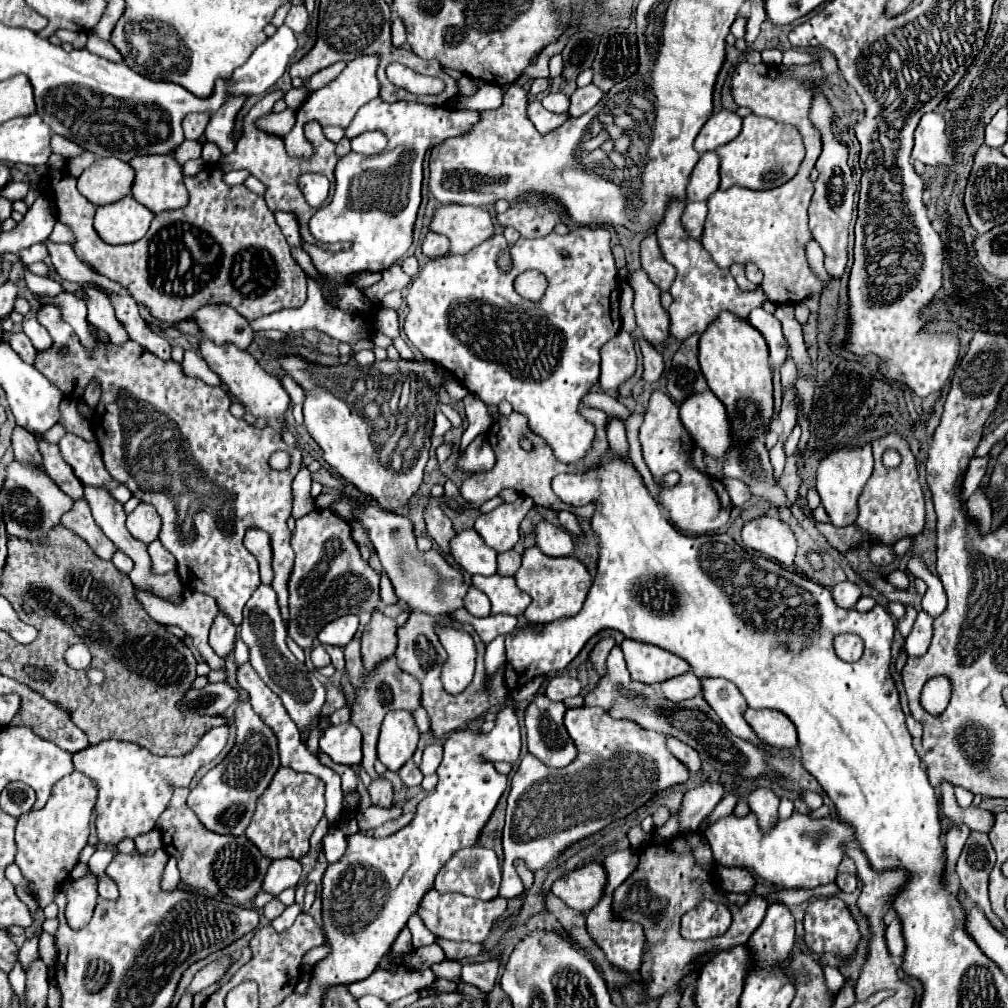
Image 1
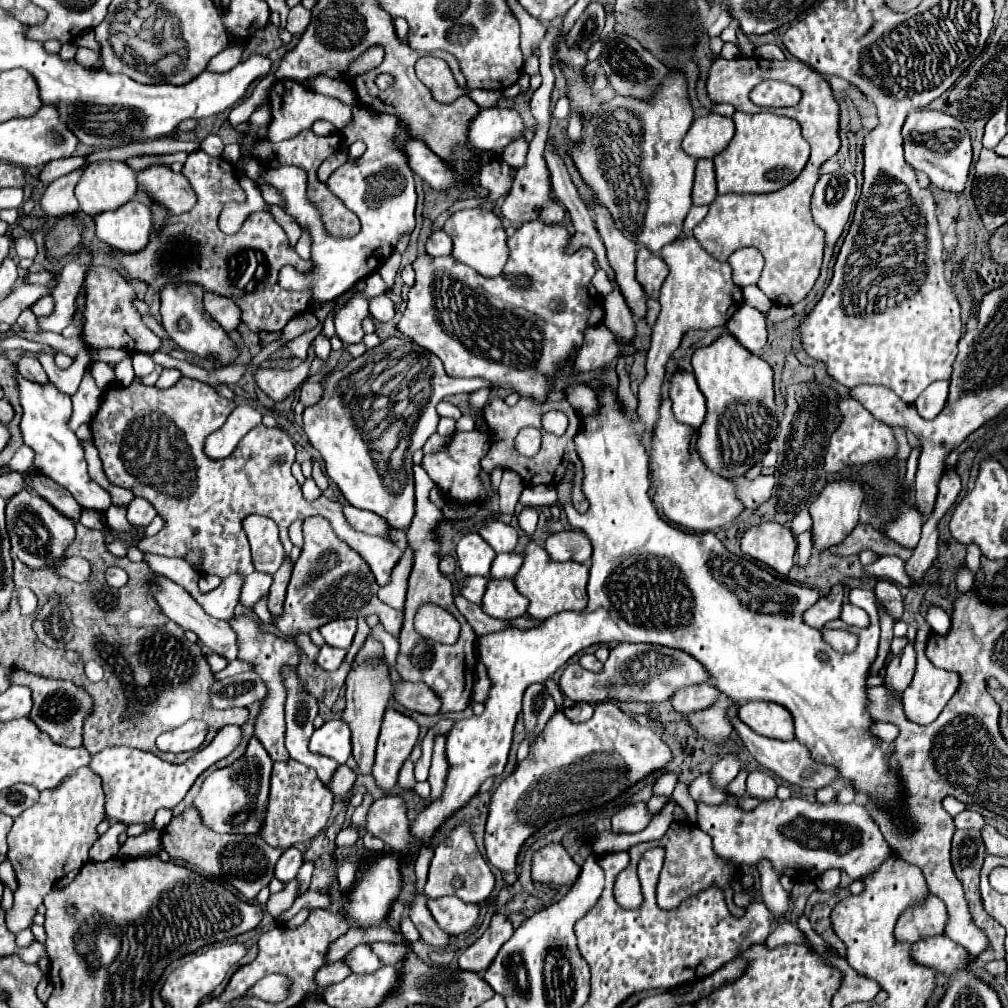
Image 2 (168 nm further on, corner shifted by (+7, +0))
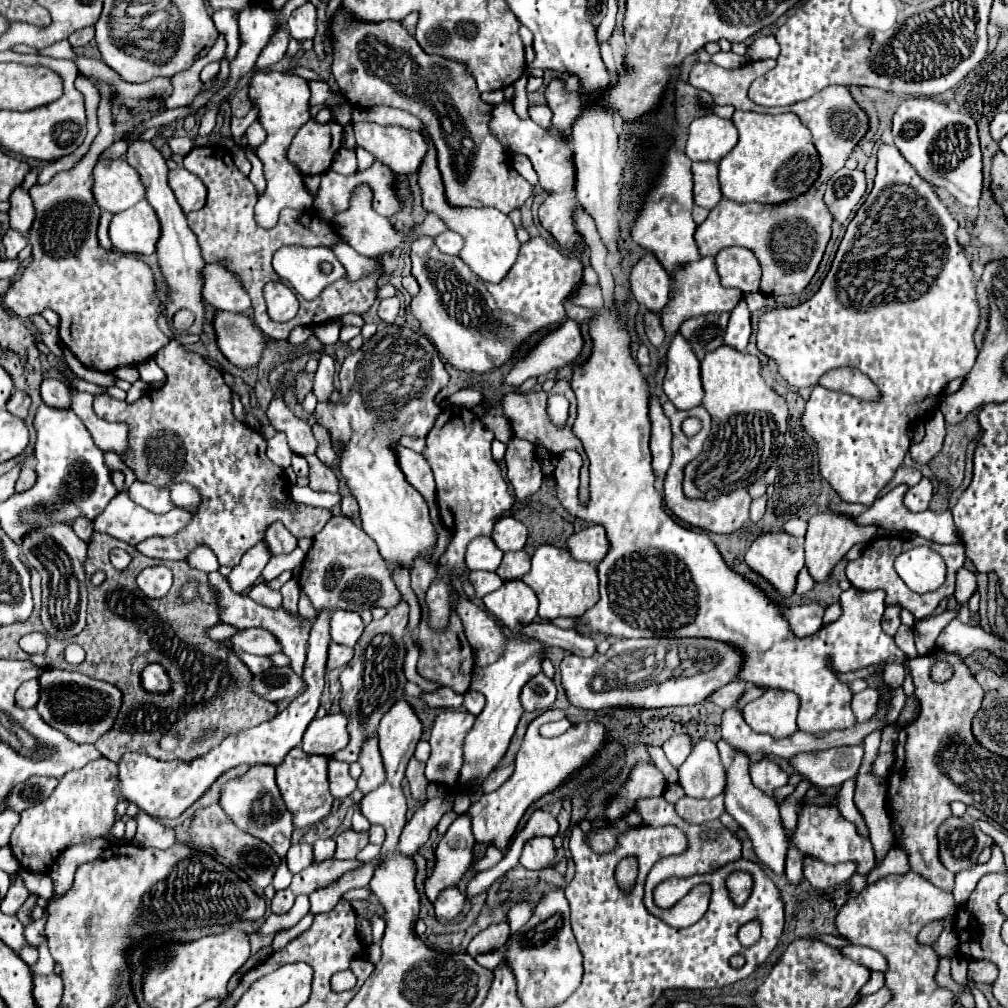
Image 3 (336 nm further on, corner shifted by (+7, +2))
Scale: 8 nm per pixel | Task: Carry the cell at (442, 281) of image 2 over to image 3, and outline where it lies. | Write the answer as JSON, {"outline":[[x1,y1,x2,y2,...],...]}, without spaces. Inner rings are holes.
{"outline":[[540,236,520,246,516,264,498,284,478,278,458,256,436,250,432,238,420,238,410,248,412,276,420,284,410,312,420,322,420,332,460,372,484,374,510,364,532,334,568,320,564,302,582,284,582,260,556,250]]}

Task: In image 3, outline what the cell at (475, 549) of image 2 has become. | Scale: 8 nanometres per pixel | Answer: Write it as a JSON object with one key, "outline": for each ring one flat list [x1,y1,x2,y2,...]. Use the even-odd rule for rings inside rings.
{"outline":[[490,536,474,538,466,548,468,570,496,570,500,566,504,552,492,542]]}

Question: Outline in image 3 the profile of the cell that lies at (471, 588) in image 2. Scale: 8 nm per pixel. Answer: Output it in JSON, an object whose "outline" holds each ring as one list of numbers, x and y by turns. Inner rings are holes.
{"outline":[[470,572,468,578,474,586,476,598,484,598,486,594,490,594,502,586,502,580,496,576,496,572]]}

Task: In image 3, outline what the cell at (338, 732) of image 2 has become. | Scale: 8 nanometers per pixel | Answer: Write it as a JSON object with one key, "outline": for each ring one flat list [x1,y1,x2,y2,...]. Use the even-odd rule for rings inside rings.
{"outline":[[326,714,324,718,314,718,302,738,302,750,306,754,332,756,334,752,346,748,348,730,344,714]]}

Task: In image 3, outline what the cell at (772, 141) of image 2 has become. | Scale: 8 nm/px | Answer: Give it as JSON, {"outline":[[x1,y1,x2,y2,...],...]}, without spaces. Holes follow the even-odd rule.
{"outline":[[736,110,732,116,738,128,740,140,718,162,720,188,724,198,746,202,778,204,794,196,804,194,816,180,820,172,820,158,812,144,810,130,798,120,796,114,758,114]]}

